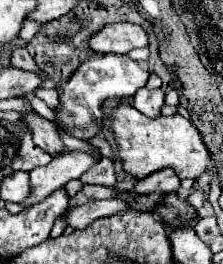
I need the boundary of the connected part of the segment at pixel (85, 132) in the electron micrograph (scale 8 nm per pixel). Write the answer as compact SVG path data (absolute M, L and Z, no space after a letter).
M102 54L88 58L78 66L78 70L72 74L70 80L66 80L60 88L60 104L54 110L56 114L56 126L62 128L66 134L70 134L76 140L88 142L92 136L96 136L102 128L102 122L106 120L102 104L108 98L116 100L126 100L136 94L138 88L146 86L148 80L148 70L144 70L138 62L130 60L128 56L122 54Z

